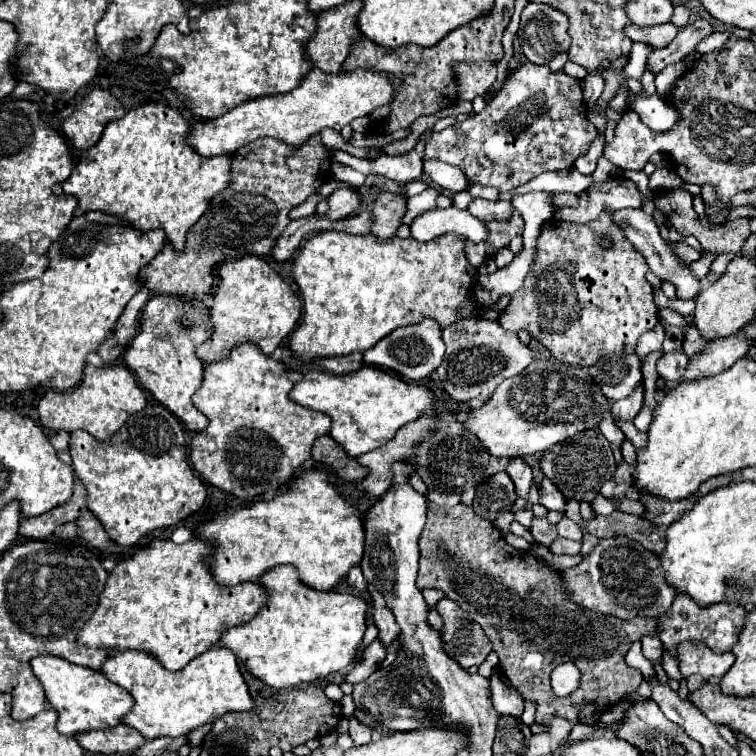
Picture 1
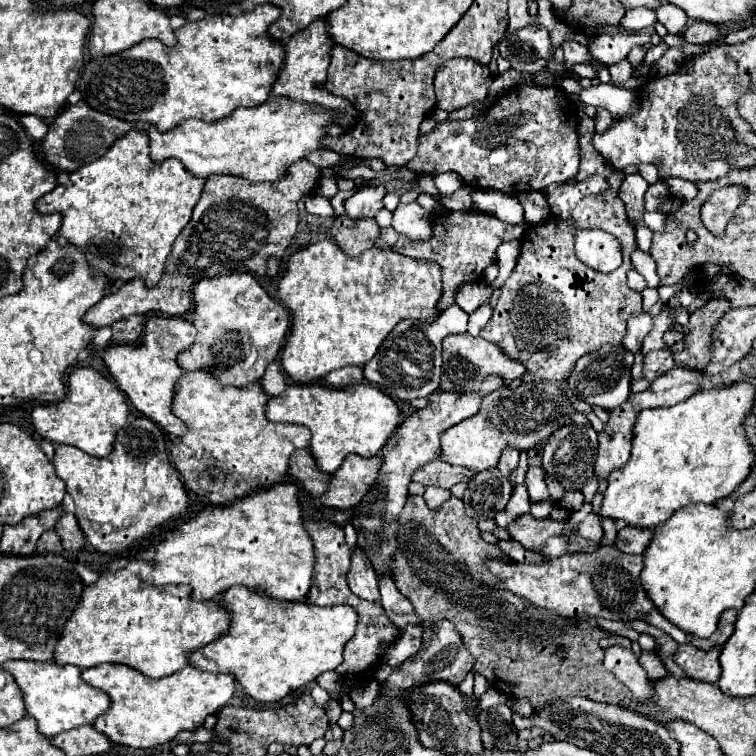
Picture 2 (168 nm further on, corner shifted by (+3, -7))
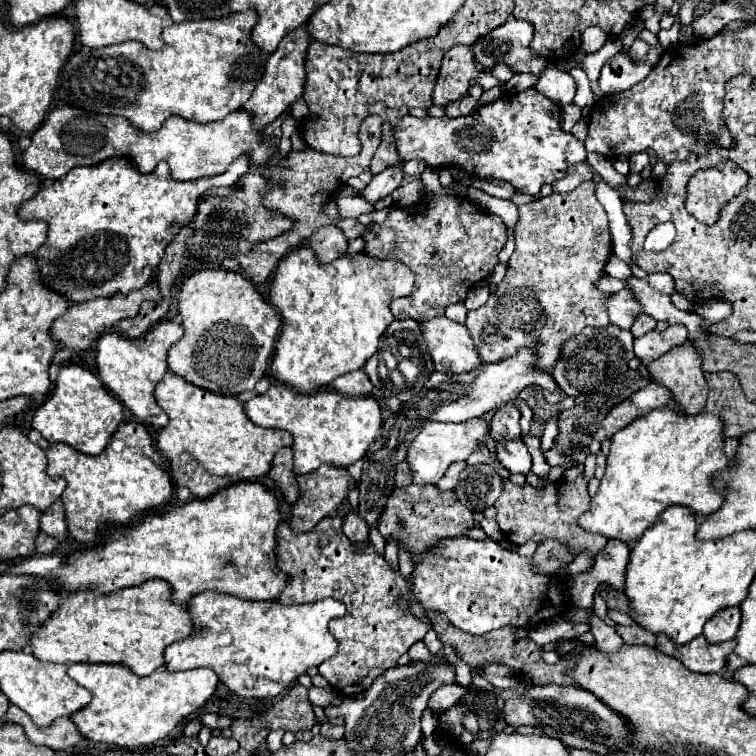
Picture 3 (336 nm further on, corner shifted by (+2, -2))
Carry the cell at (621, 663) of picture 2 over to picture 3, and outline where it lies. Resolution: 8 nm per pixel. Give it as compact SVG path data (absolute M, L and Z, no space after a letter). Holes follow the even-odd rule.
M591 615L591 631L595 635L595 645L599 651L603 653L615 653L617 649L621 649L621 645L625 645L625 641L621 639L621 635L617 633L617 629L613 625L609 625L607 621Z

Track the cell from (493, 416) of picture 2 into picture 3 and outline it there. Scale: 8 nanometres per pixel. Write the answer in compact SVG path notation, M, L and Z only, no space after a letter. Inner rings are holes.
M487 417L469 419L465 423L435 423L435 421L425 423L407 453L407 463L411 465L413 471L413 483L419 486L436 484L451 463L467 461L467 457L487 441L487 435L489 435Z

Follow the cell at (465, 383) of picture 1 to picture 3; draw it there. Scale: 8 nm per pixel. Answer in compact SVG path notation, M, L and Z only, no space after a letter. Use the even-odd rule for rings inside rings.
M435 317L419 323L435 363L435 371L445 375L459 375L469 373L483 363L465 325L447 317Z

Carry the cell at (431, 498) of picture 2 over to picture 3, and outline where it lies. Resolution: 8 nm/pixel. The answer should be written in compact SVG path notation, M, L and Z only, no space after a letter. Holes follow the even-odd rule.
M453 463L453 465L447 469L447 473L439 479L437 489L441 489L441 493L453 491L455 485L459 483L459 473L465 469L465 465L467 465L467 463Z

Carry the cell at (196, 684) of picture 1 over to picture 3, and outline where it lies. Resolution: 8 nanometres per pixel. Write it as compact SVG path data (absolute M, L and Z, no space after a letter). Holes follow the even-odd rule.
M77 663L71 665L67 673L73 681L93 693L93 701L85 709L73 713L71 721L87 739L119 745L125 749L149 745L167 737L187 715L199 711L213 697L219 685L219 677L211 669L177 673L157 669L147 677L139 677L125 665Z

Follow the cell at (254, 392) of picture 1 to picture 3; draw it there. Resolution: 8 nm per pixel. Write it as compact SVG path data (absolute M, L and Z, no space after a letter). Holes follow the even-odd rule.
M167 371L155 389L155 399L169 415L169 425L157 435L157 447L169 461L171 477L177 485L191 489L195 497L209 497L233 483L265 477L273 457L281 447L293 445L293 435L279 429L263 429L245 417L237 395L209 393L189 385L183 377Z

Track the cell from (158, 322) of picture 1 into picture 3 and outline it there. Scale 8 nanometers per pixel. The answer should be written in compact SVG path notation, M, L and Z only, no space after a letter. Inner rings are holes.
M161 319L149 333L139 339L121 337L121 333L111 331L105 333L97 343L97 371L101 381L125 407L129 407L147 425L165 427L169 423L169 417L165 417L165 411L157 405L153 397L153 389L169 369L167 351L183 337L183 333L183 325L169 319Z

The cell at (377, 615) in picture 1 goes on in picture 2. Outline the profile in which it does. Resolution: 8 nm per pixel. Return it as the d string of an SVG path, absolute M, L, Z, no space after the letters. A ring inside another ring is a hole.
M356 546L356 550L352 552L352 566L350 572L346 576L348 580L348 588L364 598L364 600L372 600L378 602L380 600L380 592L378 592L378 576L372 568L372 564L368 562L368 556L364 554L364 550L360 550L360 546Z

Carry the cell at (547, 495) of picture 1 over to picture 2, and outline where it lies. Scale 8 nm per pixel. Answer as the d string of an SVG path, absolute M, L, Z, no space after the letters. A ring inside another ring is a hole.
M528 466L526 470L526 486L530 494L530 502L542 502L548 500L548 488L544 482L544 472L538 466Z

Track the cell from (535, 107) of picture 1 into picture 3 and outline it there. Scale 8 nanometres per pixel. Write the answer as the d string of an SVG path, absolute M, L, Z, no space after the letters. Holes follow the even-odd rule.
M535 87L525 89L525 91L515 91L515 93L505 93L501 99L481 105L467 117L403 117L395 125L395 139L397 139L397 149L403 161L409 159L419 159L425 161L427 167L441 169L441 167L461 167L469 177L475 179L501 179L517 187L521 193L527 195L537 195L543 183L553 183L561 177L565 177L567 169L583 163L587 159L587 151L583 141L579 141L573 133L567 133L561 129L561 107L555 105L551 99L545 95L537 93Z

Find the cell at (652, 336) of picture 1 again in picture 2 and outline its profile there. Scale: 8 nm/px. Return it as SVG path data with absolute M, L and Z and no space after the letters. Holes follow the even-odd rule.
M646 312L634 314L626 320L626 336L624 336L624 346L630 352L640 350L642 338L652 330L652 316Z

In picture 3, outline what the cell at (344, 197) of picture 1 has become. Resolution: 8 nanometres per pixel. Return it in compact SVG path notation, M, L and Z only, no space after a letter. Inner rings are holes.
M395 165L385 169L379 175L373 175L373 179L367 183L367 187L361 191L361 197L369 203L377 203L383 197L391 195L399 185L403 183L403 167Z

